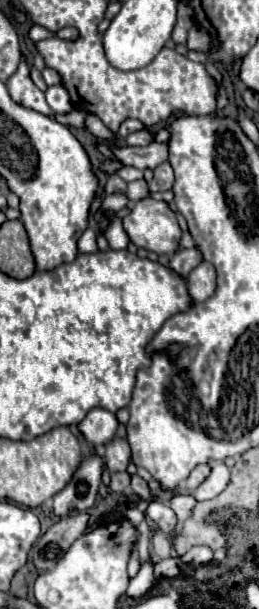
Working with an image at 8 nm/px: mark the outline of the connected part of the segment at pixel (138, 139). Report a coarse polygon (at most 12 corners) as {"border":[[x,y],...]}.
{"border":[[148,129],[130,133],[128,145],[146,145],[154,139]]}

